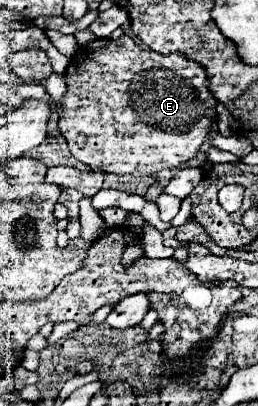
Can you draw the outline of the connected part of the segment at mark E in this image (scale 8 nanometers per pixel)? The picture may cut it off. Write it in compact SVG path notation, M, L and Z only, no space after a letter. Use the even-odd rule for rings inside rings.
M122 35L118 41L110 39L96 39L88 43L86 47L78 47L78 51L70 57L70 65L64 71L66 79L66 93L62 95L62 115L60 115L60 133L70 145L70 153L90 169L102 169L110 173L128 173L134 177L142 175L156 175L162 169L174 169L182 167L186 161L194 159L196 153L200 151L202 143L210 137L214 121L216 121L216 97L212 97L212 91L208 91L208 73L202 65L196 65L196 61L188 61L182 53L170 53L170 55L160 55L150 49L142 49L134 43L130 35Z

